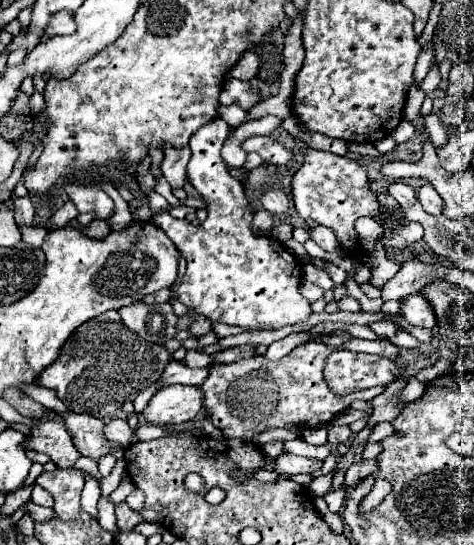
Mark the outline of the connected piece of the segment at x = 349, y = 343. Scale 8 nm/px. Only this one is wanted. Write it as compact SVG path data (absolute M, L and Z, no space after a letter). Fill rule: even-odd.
M350 338L342 344L342 348L346 350L354 350L354 352L364 352L364 354L378 354L384 356L388 360L396 360L400 350L398 346L394 346L388 340L360 340L360 338Z

